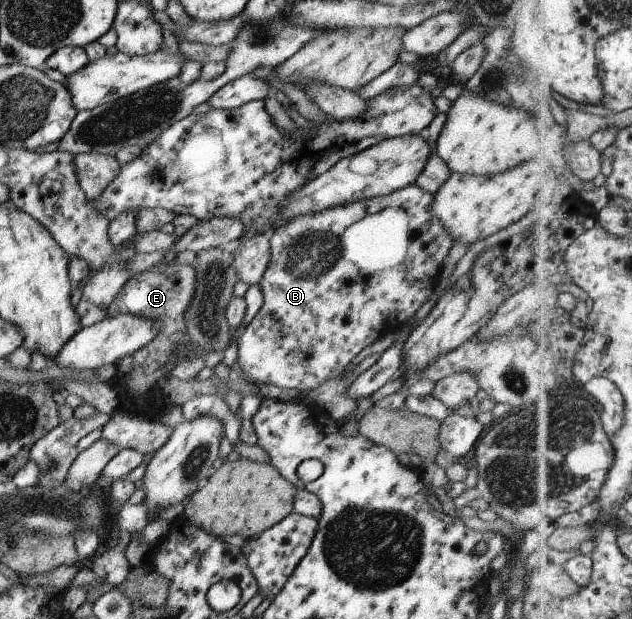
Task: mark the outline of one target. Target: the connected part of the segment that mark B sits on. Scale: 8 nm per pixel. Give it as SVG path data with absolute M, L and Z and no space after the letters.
M412 184L401 190L397 190L387 196L375 197L369 200L361 200L353 204L337 205L331 209L323 209L309 215L297 215L291 221L278 225L269 235L269 262L261 280L258 283L261 291L262 303L257 314L246 325L243 333L236 341L236 362L248 383L253 385L274 385L283 390L296 389L315 391L324 381L336 378L344 372L346 366L353 360L365 346L381 339L387 334L397 333L407 321L412 319L415 312L426 302L435 289L435 285L441 280L439 277L443 258L453 245L453 237L443 229L441 221L431 213L431 201L433 194L426 193Z

